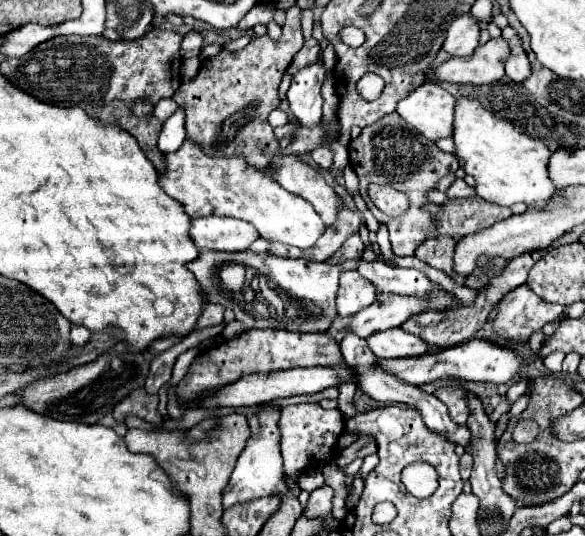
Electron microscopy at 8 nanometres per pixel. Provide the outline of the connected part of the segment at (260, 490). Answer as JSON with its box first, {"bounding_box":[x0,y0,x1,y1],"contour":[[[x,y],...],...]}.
{"bounding_box":[222,407,286,509],"contour":[[[272,407],[262,409],[260,413],[260,425],[262,431],[258,437],[250,437],[244,451],[240,453],[236,467],[232,471],[232,477],[222,493],[222,505],[224,509],[230,509],[232,505],[284,493],[286,481],[284,481],[284,469],[282,469],[282,455],[280,455],[280,431],[278,431],[278,411]]]}

